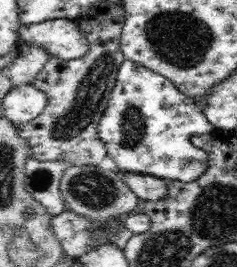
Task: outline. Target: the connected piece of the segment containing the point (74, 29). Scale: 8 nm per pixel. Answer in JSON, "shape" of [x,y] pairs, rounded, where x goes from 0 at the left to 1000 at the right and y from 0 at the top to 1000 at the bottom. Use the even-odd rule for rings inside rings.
{"shape":[[[207,71],[135,94],[80,101],[76,150],[97,169],[186,180],[207,210],[308,225],[376,195],[376,154],[308,71]]]}

